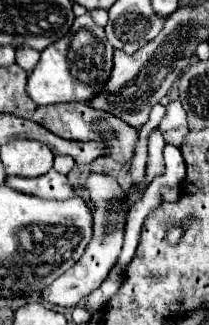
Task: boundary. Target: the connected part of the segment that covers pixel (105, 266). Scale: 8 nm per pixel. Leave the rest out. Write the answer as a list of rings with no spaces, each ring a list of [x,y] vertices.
[[[90,173],[86,177],[86,191],[90,193],[90,201],[92,201],[90,207],[92,207],[92,217],[94,217],[92,241],[88,243],[80,261],[74,263],[74,267],[62,273],[56,281],[52,281],[42,293],[44,301],[58,305],[58,307],[74,307],[84,297],[88,297],[94,289],[98,289],[102,281],[106,279],[106,275],[110,273],[110,269],[116,265],[120,249],[122,249],[122,241],[124,241],[124,227],[126,227],[126,215],[130,209],[130,201],[126,207],[126,191],[120,187],[116,177],[108,173]]]

